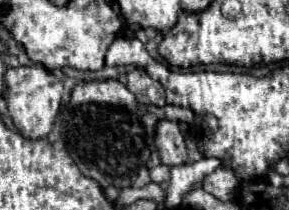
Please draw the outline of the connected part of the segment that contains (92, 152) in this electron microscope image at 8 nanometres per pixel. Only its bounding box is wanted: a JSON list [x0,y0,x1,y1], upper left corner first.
[65,81,194,191]

